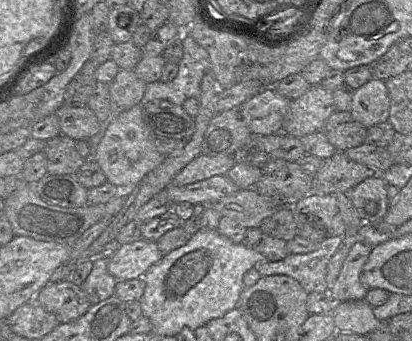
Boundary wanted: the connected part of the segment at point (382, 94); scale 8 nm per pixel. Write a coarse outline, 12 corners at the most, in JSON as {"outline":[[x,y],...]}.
{"outline":[[386,83],[356,89],[350,112],[367,129],[389,120]]}

